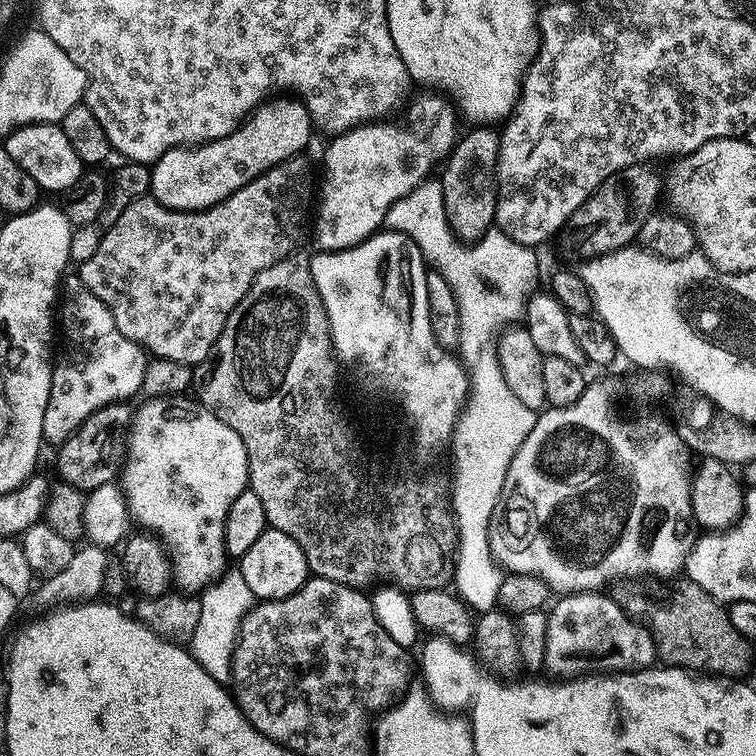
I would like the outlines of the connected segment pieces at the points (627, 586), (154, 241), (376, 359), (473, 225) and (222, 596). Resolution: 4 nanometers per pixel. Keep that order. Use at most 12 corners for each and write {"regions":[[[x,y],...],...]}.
{"regions":[[[621,576],[610,595],[665,665],[743,677],[753,645],[692,580]],[[307,155],[198,212],[139,196],[79,283],[145,352],[203,365],[297,251]],[[380,230],[310,260],[332,351],[425,432],[470,393],[434,338],[424,255]],[[472,126],[439,177],[452,232],[496,223],[500,132]],[[225,571],[199,593],[190,651],[227,685],[240,624],[254,607],[246,578]]]}

